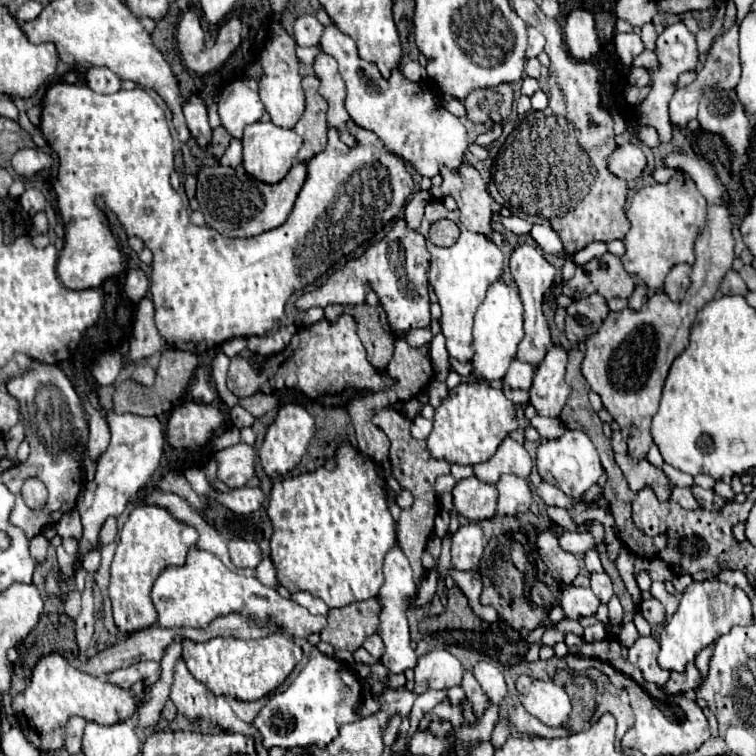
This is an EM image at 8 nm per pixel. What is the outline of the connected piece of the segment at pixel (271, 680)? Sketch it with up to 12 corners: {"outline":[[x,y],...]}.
{"outline":[[280,631],[184,639],[182,659],[214,695],[256,701],[303,657]]}

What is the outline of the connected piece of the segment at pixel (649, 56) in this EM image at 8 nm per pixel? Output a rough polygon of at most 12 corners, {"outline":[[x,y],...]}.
{"outline":[[642,51],[632,67],[656,67],[652,51]]}

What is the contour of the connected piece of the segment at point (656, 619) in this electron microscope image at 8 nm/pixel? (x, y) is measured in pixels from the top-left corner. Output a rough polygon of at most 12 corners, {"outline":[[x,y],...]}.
{"outline":[[654,597],[640,611],[650,625],[664,623],[664,605]]}

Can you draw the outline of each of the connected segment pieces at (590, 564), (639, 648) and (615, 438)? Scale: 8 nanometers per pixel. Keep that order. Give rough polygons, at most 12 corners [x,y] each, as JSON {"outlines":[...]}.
{"outlines":[[[596,547],[584,553],[590,573],[602,571]],[[640,637],[628,649],[628,659],[648,683],[664,687],[670,671],[658,667],[660,645]],[[620,431],[612,449],[630,489],[650,487],[658,501],[670,499],[672,483],[646,459],[634,463]]]}

